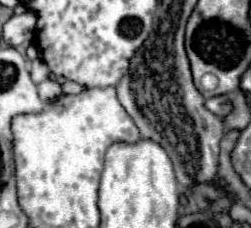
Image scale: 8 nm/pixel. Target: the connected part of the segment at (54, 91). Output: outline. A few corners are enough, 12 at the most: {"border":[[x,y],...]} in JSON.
{"border":[[46,79],[38,85],[40,99],[52,103],[62,95],[56,81]]}

